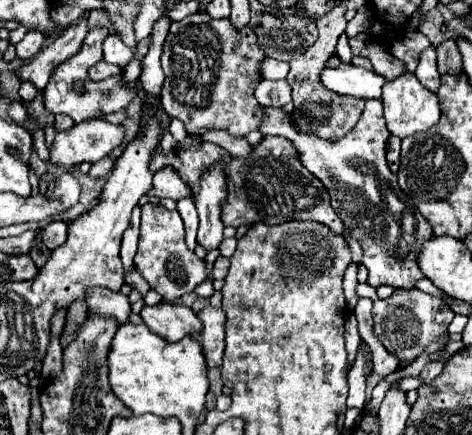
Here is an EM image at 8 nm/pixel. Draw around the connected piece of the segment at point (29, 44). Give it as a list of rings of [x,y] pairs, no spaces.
[[[30,31],[18,45],[16,45],[16,55],[20,57],[20,61],[28,61],[32,59],[42,47],[44,47],[44,41],[48,37],[42,33],[42,31]]]

